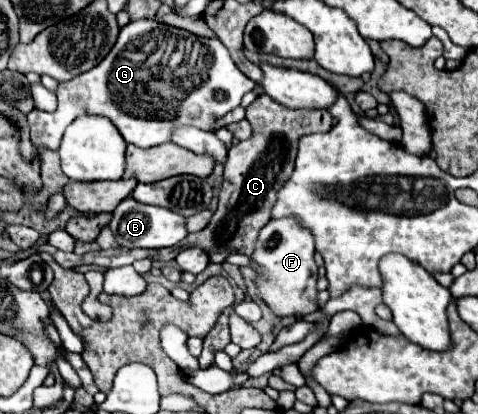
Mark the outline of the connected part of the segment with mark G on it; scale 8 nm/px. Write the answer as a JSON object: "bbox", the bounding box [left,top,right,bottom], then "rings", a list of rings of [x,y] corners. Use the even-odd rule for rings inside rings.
{"bbox":[27,18,255,150],"rings":[[[145,18],[145,20],[129,22],[125,28],[121,28],[117,44],[113,46],[113,50],[107,54],[107,58],[103,62],[99,62],[93,70],[89,70],[69,82],[59,82],[57,92],[55,92],[59,106],[55,112],[33,110],[27,114],[29,126],[31,126],[31,142],[35,146],[57,150],[65,128],[75,118],[85,116],[85,114],[109,118],[127,144],[135,144],[141,148],[151,148],[151,146],[169,142],[171,132],[181,124],[195,126],[201,130],[211,130],[219,118],[223,118],[227,112],[231,112],[233,108],[237,108],[241,104],[241,98],[255,88],[255,82],[249,80],[241,70],[237,70],[237,66],[233,64],[233,60],[229,56],[229,50],[217,38],[211,38],[211,40],[201,38],[201,44],[197,44],[197,42],[199,42],[197,36],[193,36],[191,32],[185,32],[185,30],[179,30],[179,28],[173,28],[173,26],[155,22],[155,20]],[[183,38],[185,38],[185,70],[187,72],[183,76],[183,86],[179,86],[177,74],[171,72],[165,62],[161,62],[161,56],[165,52],[167,42],[183,40]]]}

